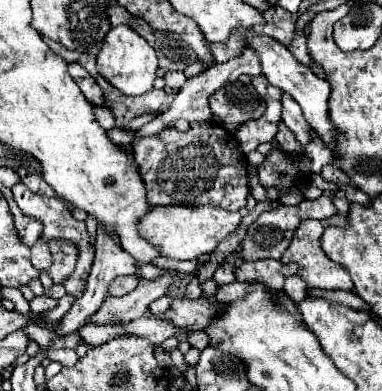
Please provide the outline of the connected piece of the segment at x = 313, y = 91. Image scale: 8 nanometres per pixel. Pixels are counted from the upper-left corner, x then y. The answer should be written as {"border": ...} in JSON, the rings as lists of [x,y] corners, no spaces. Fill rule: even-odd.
{"border":[[[242,30],[242,36],[248,36],[254,50],[258,50],[258,54],[262,54],[262,74],[272,82],[272,86],[278,86],[282,92],[290,94],[304,112],[304,118],[308,120],[308,124],[316,130],[316,134],[326,142],[328,148],[336,146],[336,130],[334,124],[330,122],[328,116],[328,98],[330,98],[330,84],[326,80],[320,80],[308,66],[300,64],[280,42],[276,42],[274,38],[268,36],[258,36],[252,30]]]}

